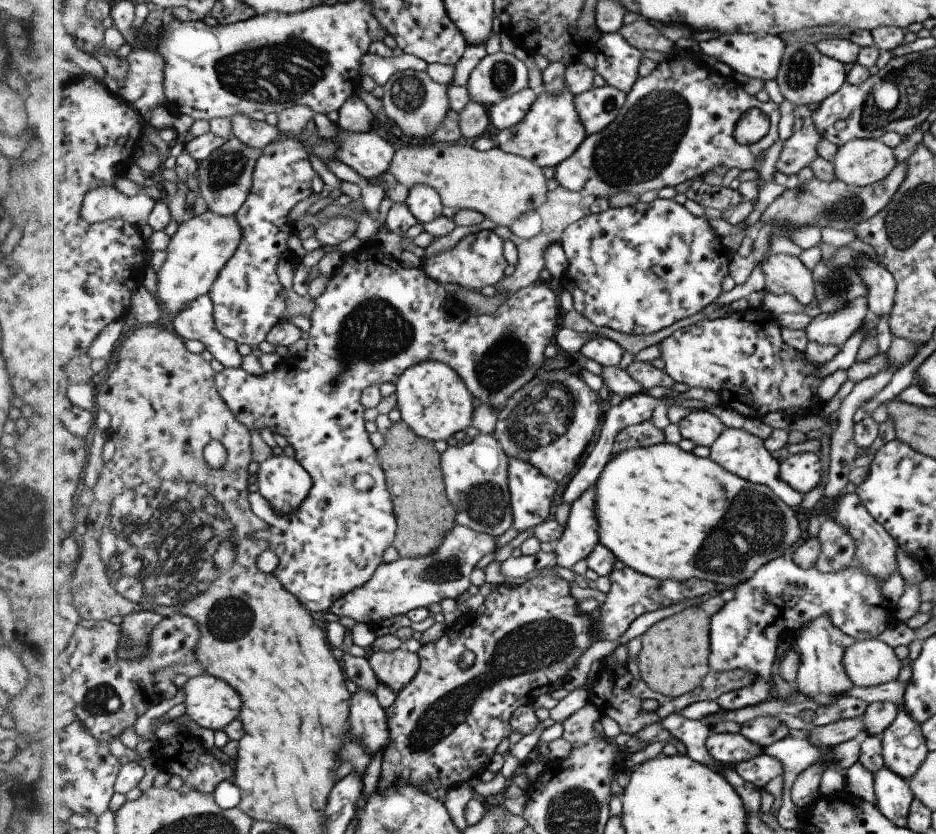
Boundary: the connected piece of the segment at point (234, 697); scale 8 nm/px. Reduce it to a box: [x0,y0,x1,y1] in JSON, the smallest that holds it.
[185,674,244,730]

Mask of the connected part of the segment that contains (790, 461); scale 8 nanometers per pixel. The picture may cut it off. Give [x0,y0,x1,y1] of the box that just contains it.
[781,452,822,494]

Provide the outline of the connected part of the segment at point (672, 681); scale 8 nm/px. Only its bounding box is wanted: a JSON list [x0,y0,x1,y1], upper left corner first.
[640,606,712,697]

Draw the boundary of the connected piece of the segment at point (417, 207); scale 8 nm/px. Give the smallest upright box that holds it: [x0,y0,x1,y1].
[407,184,445,224]

